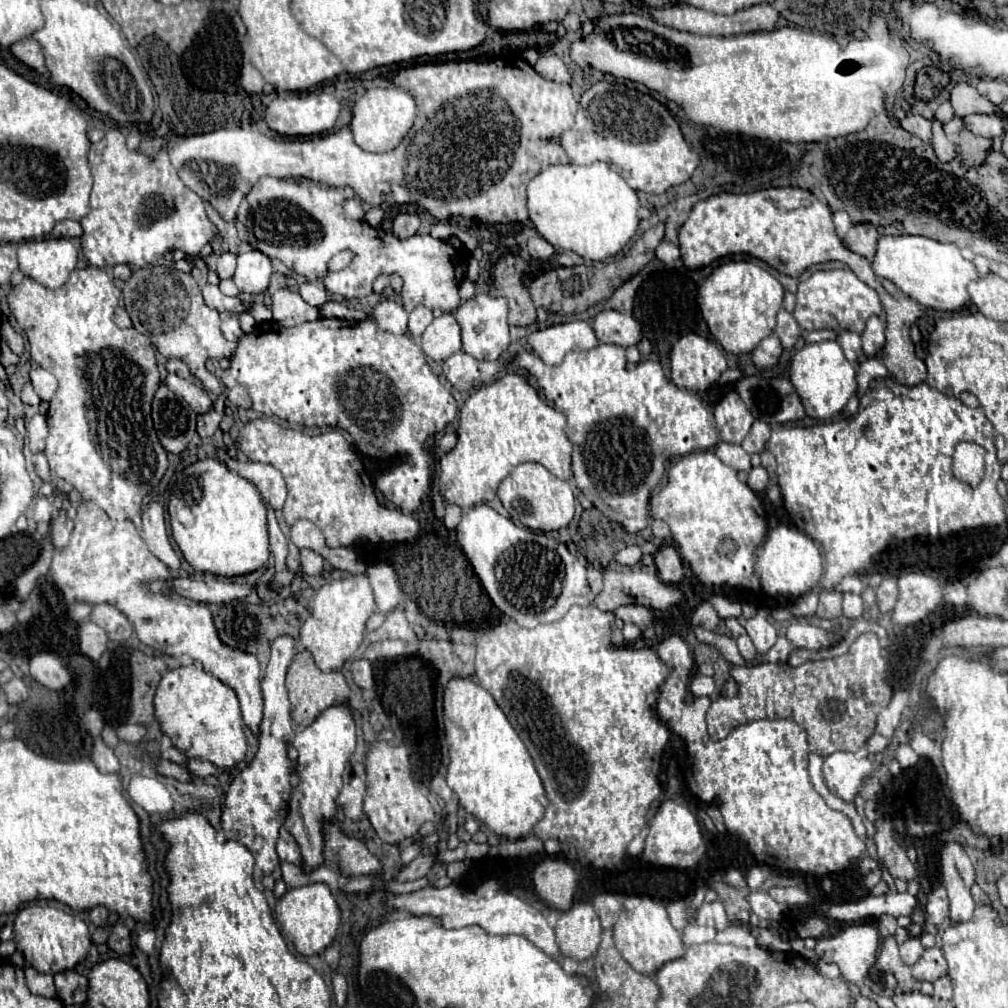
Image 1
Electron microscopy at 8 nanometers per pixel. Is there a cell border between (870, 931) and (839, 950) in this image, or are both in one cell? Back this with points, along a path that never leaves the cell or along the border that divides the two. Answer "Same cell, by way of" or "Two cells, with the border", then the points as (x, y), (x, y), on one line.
Same cell, by way of (854, 940)

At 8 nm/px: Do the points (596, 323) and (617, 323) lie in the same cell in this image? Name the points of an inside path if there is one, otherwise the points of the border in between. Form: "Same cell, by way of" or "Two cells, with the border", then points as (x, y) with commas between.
Same cell, by way of (606, 326)

